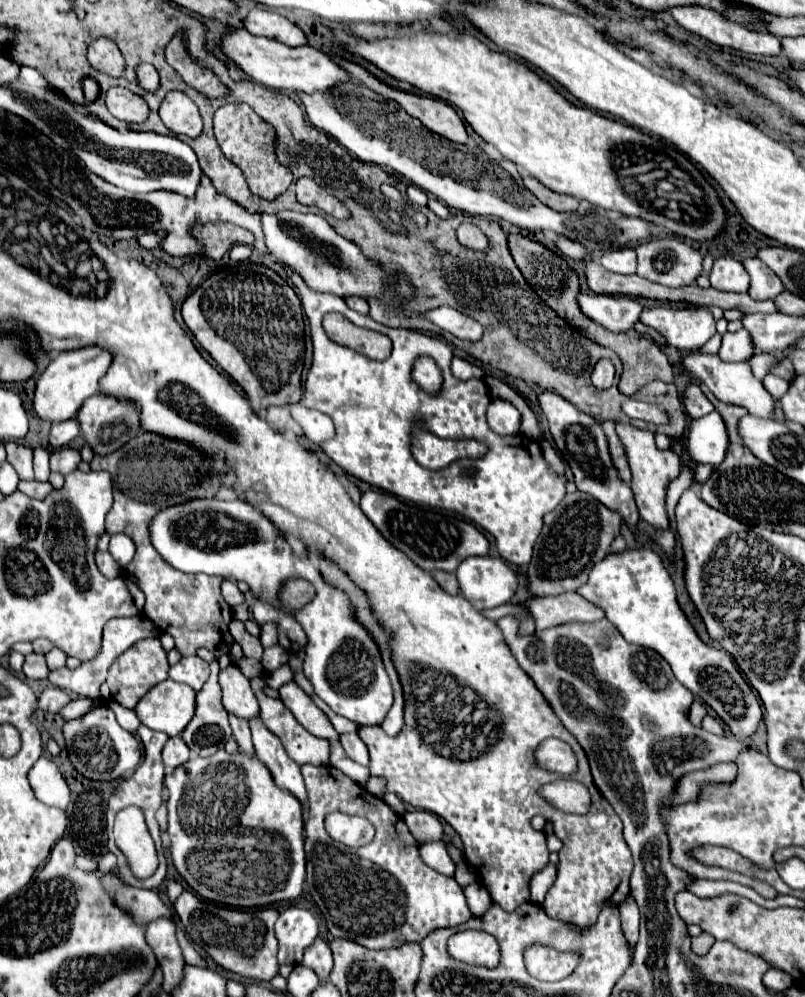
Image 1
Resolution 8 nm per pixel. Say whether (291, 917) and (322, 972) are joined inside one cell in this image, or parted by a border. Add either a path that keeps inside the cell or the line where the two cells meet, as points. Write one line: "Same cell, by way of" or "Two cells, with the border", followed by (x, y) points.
Two cells, with the border (301, 965), (304, 952), (320, 936)

